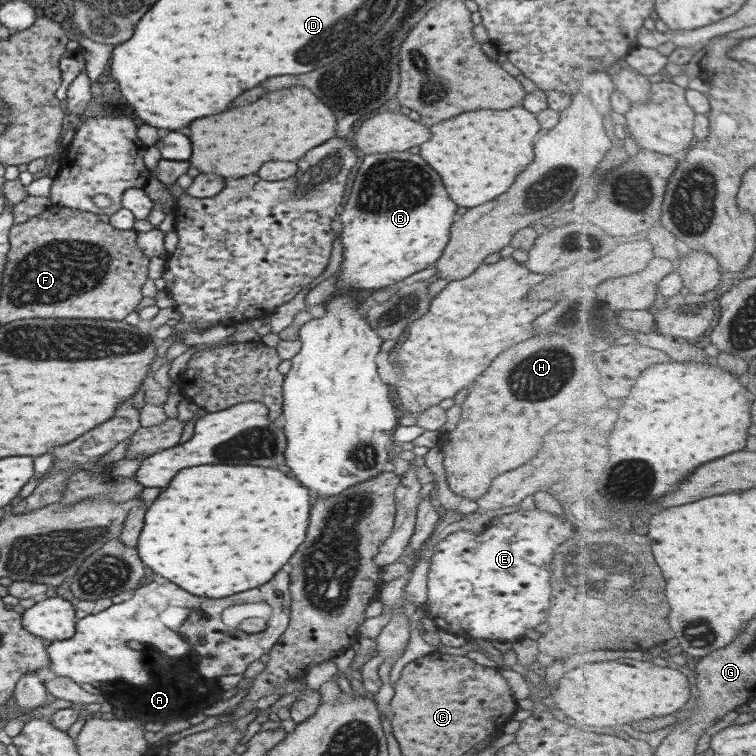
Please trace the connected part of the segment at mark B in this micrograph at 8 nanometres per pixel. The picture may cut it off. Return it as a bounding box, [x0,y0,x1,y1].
[336,151,458,291]

